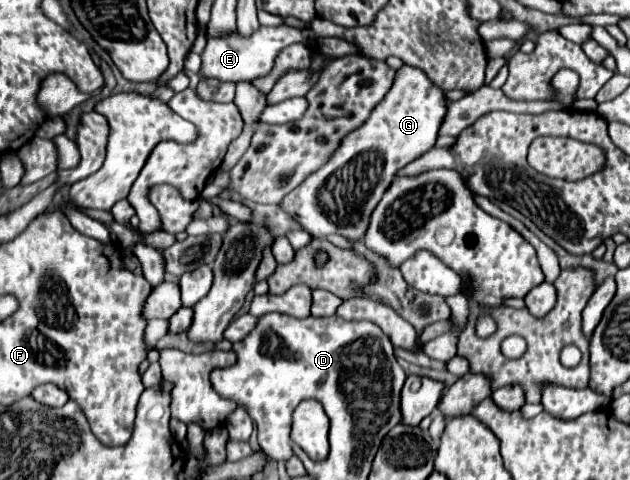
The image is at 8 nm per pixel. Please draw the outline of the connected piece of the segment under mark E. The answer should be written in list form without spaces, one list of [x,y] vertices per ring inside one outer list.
[[[282,24],[277,27],[258,28],[252,36],[240,38],[236,32],[230,34],[228,38],[210,38],[206,48],[202,50],[202,66],[200,66],[200,76],[202,78],[216,78],[222,82],[254,82],[256,78],[262,78],[270,74],[274,68],[274,60],[280,50],[284,50],[290,44],[316,44],[316,34],[310,28],[292,28]]]

